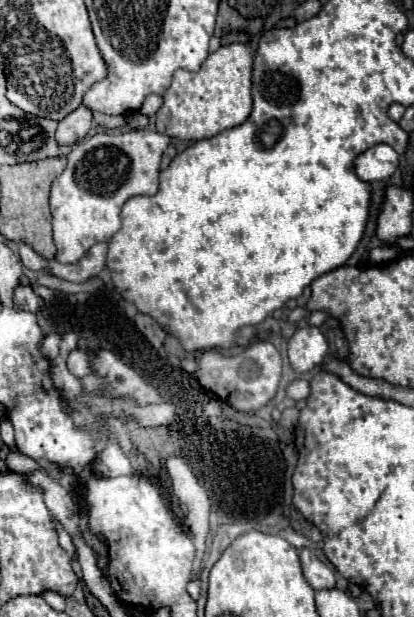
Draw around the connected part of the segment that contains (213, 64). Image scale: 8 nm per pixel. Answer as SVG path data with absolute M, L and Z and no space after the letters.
M240 44L220 46L208 54L198 72L178 70L170 88L164 94L164 102L156 112L156 130L170 138L186 142L212 138L222 130L240 126L252 112L252 54Z

